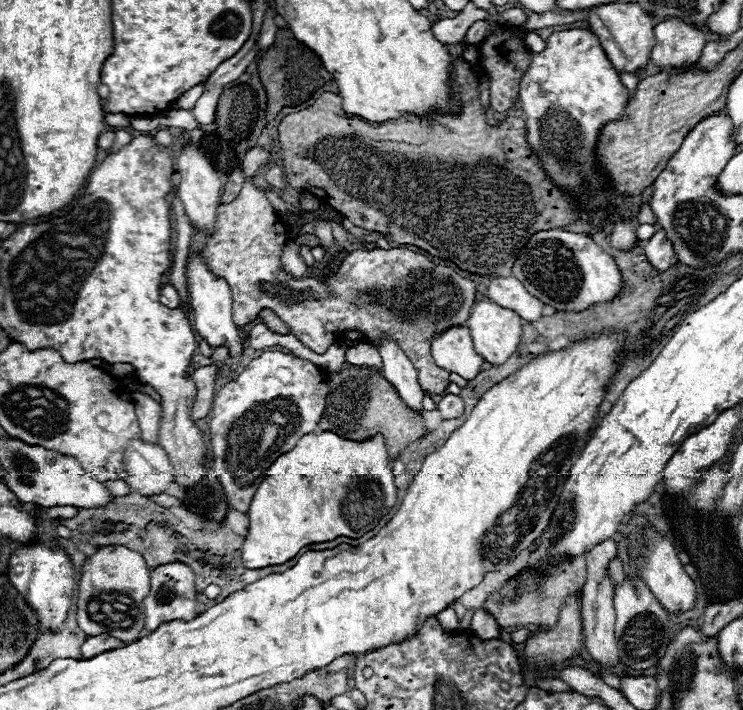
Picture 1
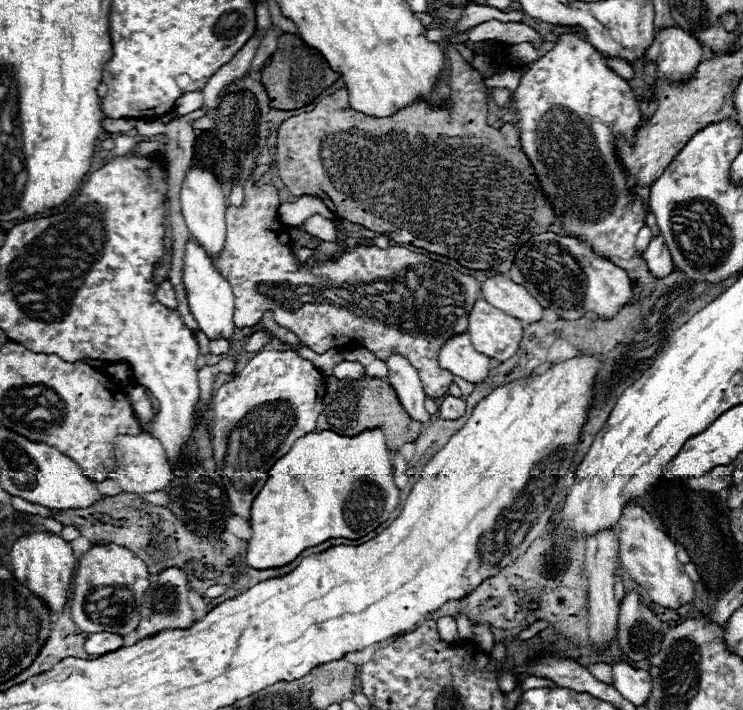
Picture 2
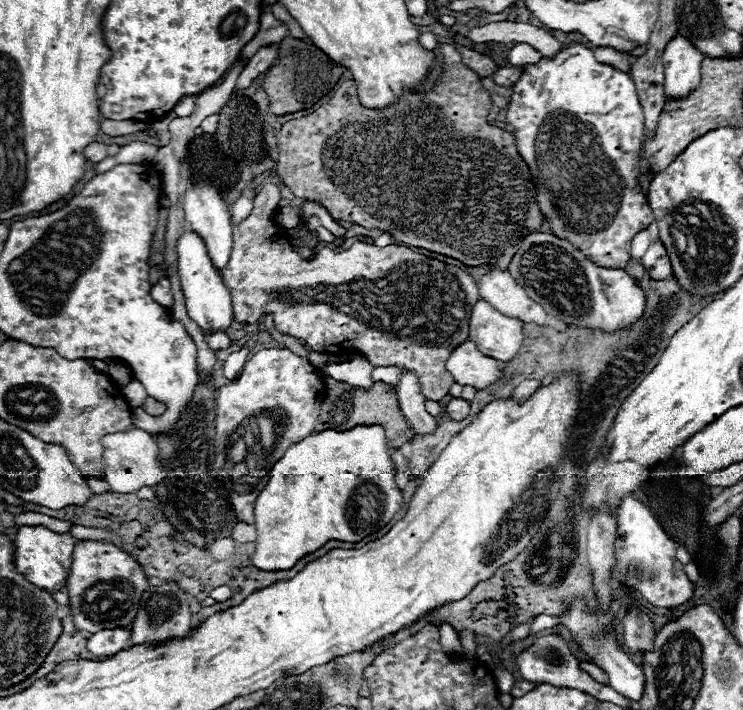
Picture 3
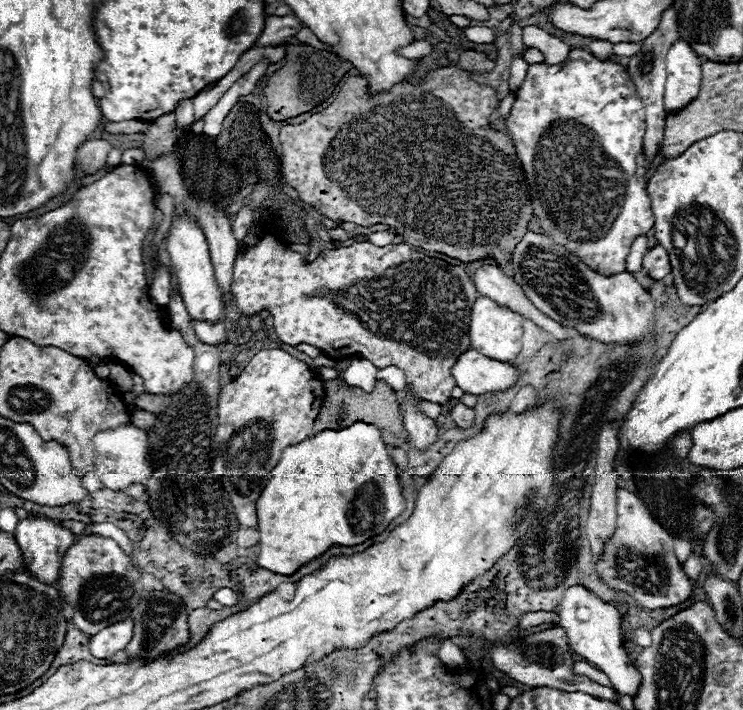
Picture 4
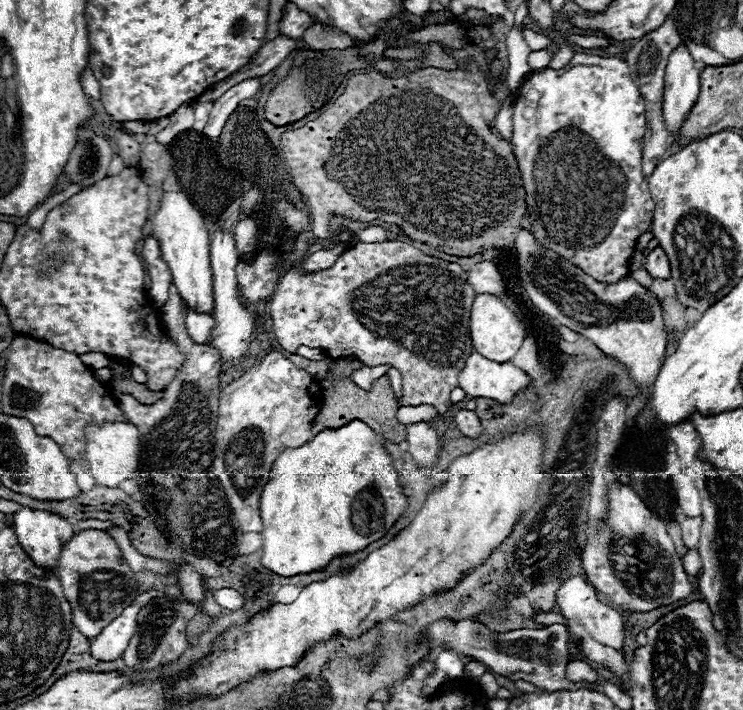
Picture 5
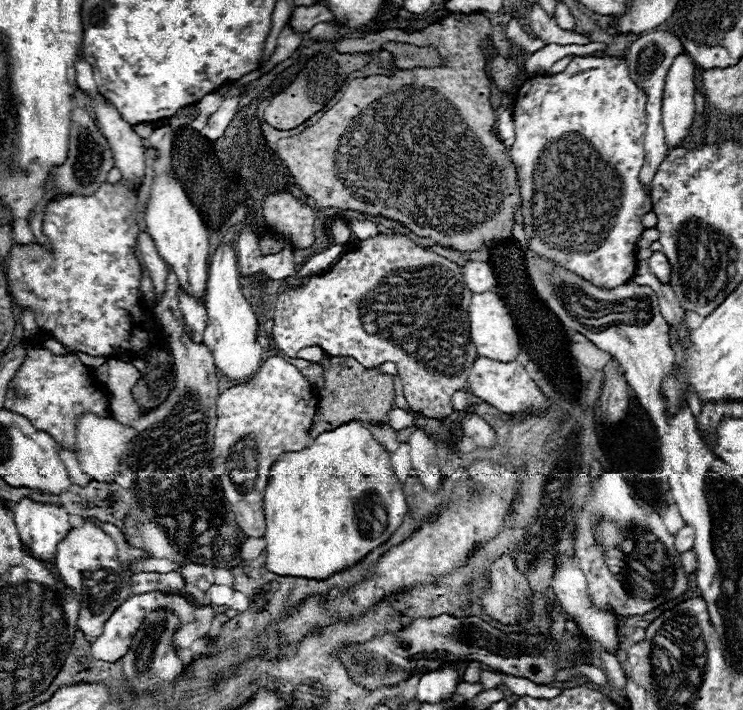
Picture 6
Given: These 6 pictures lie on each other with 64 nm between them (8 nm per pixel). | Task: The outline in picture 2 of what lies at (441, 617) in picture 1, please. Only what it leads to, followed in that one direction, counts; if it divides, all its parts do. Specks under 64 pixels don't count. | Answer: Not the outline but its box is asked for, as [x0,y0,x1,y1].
[438,616,458,644]

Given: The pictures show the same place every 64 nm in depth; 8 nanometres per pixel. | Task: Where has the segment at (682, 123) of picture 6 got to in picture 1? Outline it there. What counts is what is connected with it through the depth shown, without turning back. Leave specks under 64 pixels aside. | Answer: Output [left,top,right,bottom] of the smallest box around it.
[650,18,706,68]

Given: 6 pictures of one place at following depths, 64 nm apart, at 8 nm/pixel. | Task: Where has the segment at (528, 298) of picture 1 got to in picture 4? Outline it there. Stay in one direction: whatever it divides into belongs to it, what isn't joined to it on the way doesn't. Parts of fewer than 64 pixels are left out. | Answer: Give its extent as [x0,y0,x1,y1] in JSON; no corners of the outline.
[472,264,570,339]

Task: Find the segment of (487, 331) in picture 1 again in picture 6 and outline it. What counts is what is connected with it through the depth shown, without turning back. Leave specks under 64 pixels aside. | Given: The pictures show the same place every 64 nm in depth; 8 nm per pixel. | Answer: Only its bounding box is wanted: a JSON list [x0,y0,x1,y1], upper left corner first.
[468,292,520,362]

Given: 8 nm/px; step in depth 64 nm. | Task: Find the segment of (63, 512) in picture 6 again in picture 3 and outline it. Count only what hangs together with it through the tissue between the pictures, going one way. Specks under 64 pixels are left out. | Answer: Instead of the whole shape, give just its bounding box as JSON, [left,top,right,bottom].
[14,526,76,592]

